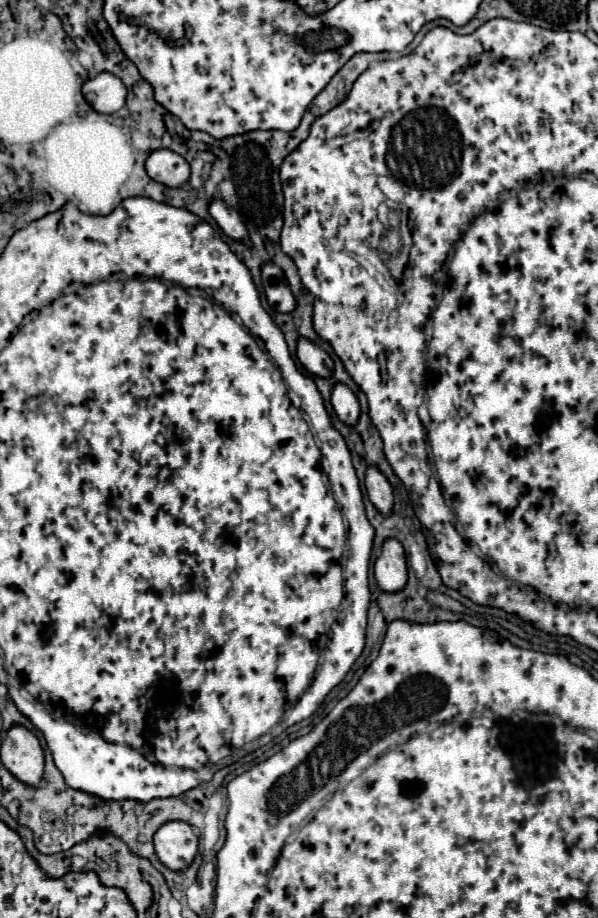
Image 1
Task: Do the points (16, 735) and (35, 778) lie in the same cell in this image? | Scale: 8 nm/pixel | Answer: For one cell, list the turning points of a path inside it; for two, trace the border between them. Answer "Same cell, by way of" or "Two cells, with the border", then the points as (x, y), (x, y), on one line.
Same cell, by way of (31, 757)

